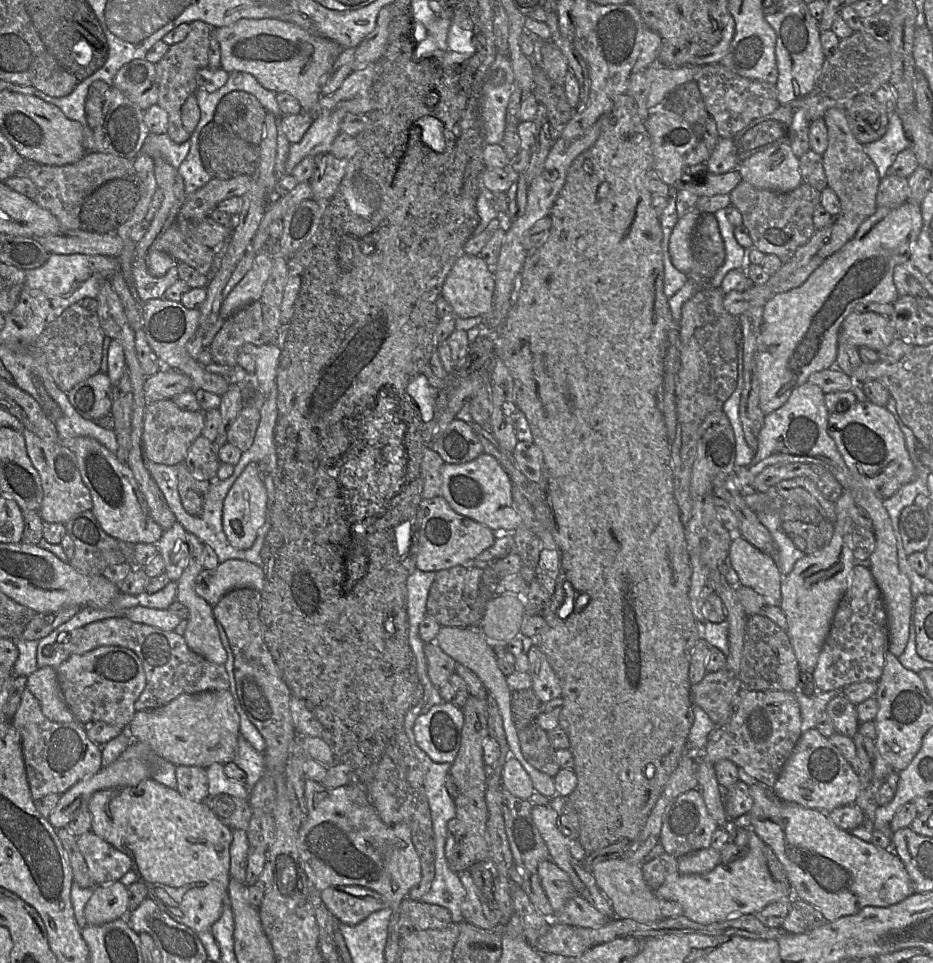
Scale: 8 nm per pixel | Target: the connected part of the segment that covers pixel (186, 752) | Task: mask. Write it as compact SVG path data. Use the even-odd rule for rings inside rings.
M211 690L181 694L168 704L136 711L126 728L137 742L147 744L152 752L175 766L208 768L214 763L234 763L237 753L240 718L229 690Z

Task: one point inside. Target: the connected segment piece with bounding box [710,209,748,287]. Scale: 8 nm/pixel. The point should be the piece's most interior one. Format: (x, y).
(736, 256)

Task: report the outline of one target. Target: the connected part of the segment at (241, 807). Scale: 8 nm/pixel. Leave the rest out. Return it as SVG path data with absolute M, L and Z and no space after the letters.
M220 794L206 802L224 825L232 830L247 830L253 814L248 800Z

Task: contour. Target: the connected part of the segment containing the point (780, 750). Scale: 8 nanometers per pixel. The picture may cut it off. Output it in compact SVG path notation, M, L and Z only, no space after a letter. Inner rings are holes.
M741 690L734 698L729 719L722 725L716 725L709 734L702 755L713 765L720 760L729 760L749 776L772 789L801 735L801 711L795 692Z

